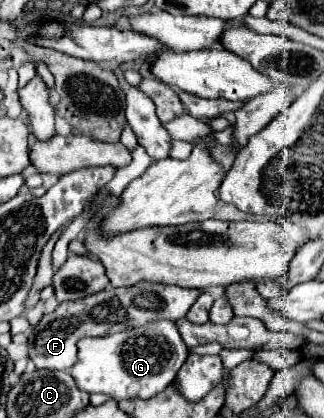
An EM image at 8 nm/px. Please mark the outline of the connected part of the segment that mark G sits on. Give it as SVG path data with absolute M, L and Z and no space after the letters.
M159 321L159 323L147 323L147 327L135 327L131 331L119 331L115 335L105 337L87 337L79 341L79 353L77 363L71 367L71 377L75 379L77 387L85 393L107 393L121 399L149 399L157 393L161 393L179 373L179 367L185 363L189 351L179 335L179 325L171 321Z

